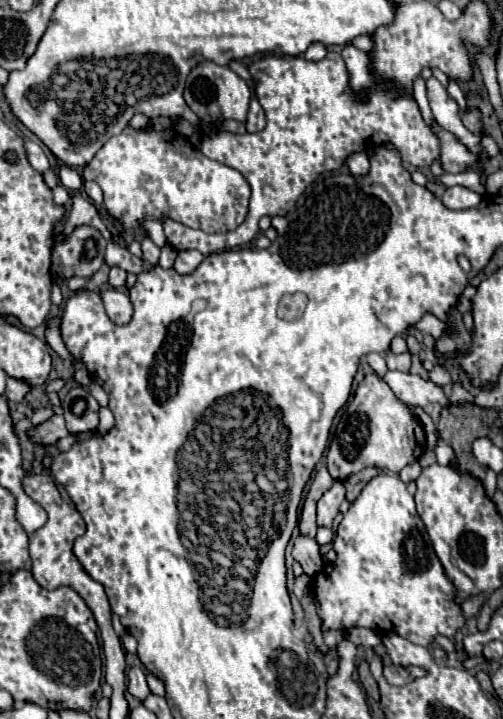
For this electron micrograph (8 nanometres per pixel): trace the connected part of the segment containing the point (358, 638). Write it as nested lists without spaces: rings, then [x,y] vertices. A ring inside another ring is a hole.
[[[364,627],[352,629],[352,631],[348,633],[348,639],[350,639],[354,645],[364,647],[364,649],[370,649],[370,647],[376,647],[376,645],[382,643],[382,639],[380,639],[380,635],[378,635],[376,631],[364,629]]]

